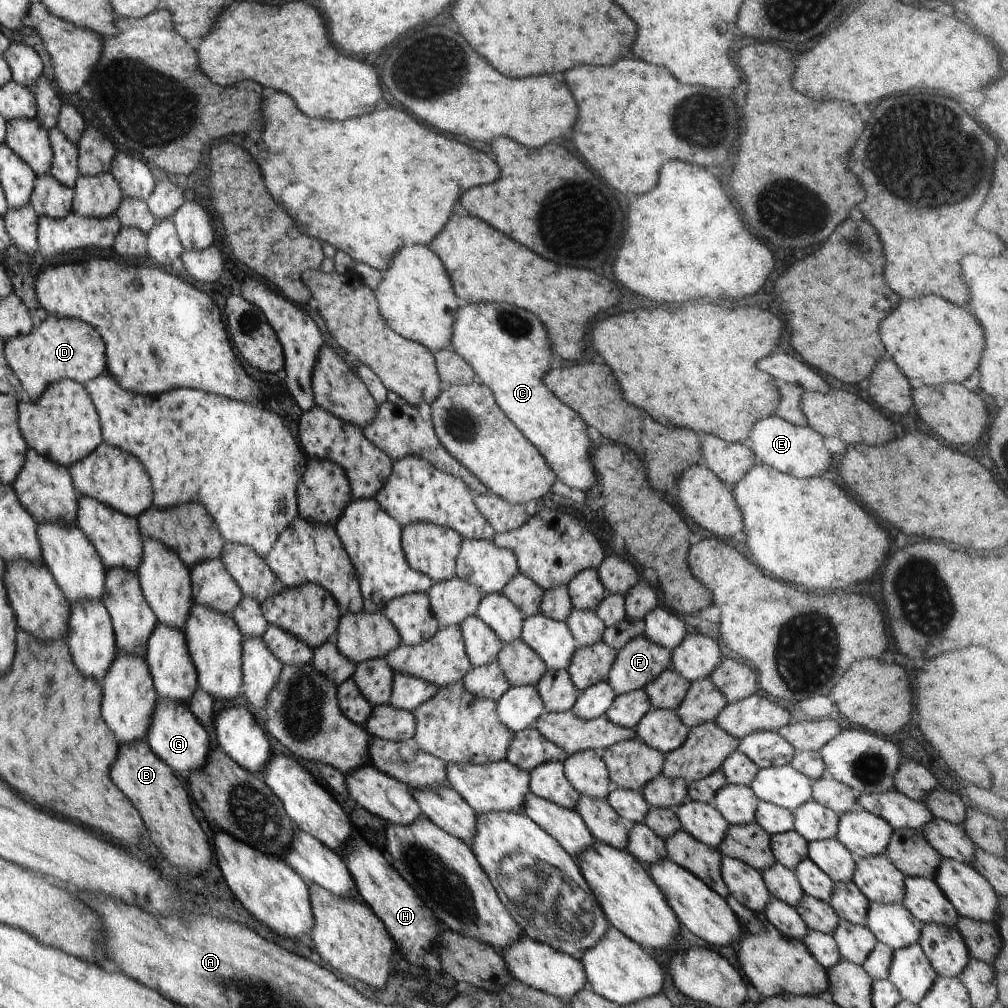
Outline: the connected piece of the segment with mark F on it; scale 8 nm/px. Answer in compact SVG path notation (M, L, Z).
M640 636L617 651L607 681L614 694L622 696L634 690L645 689L664 670L670 668L671 650Z

